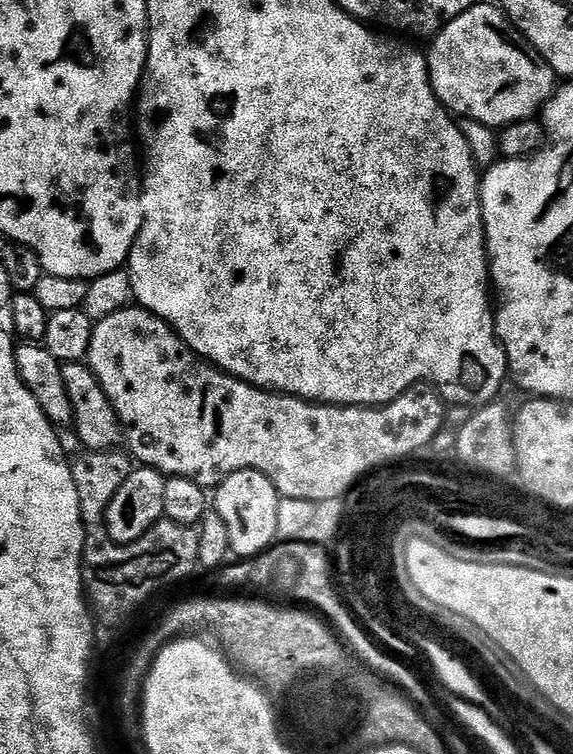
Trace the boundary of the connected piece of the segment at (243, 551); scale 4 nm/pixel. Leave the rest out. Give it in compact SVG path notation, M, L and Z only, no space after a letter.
M238 470L230 474L214 492L214 510L226 522L230 533L231 555L236 558L251 558L267 552L277 543L279 490L258 470Z

